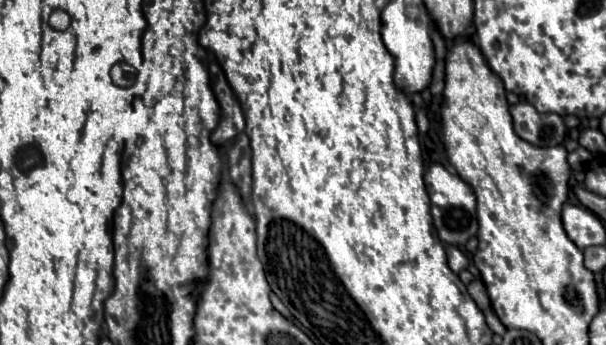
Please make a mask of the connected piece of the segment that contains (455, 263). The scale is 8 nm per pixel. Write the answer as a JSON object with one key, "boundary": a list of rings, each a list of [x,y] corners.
{"boundary":[[[447,245],[445,249],[447,249],[447,257],[449,257],[449,267],[455,273],[463,271],[467,267],[467,255],[459,247],[455,247],[455,245]]]}

